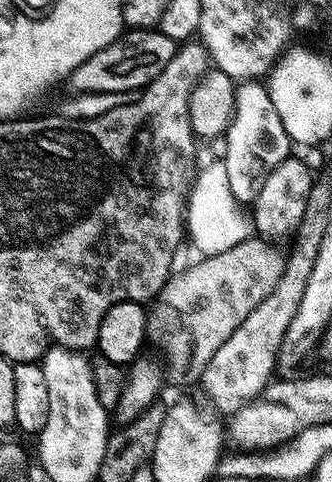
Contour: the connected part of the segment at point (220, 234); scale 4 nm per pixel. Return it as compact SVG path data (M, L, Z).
M218 159L197 172L190 196L187 199L186 218L184 227L187 238L200 253L224 252L249 238L252 233L252 221L249 214L244 213L243 204L231 191L228 183L228 171L223 160Z

